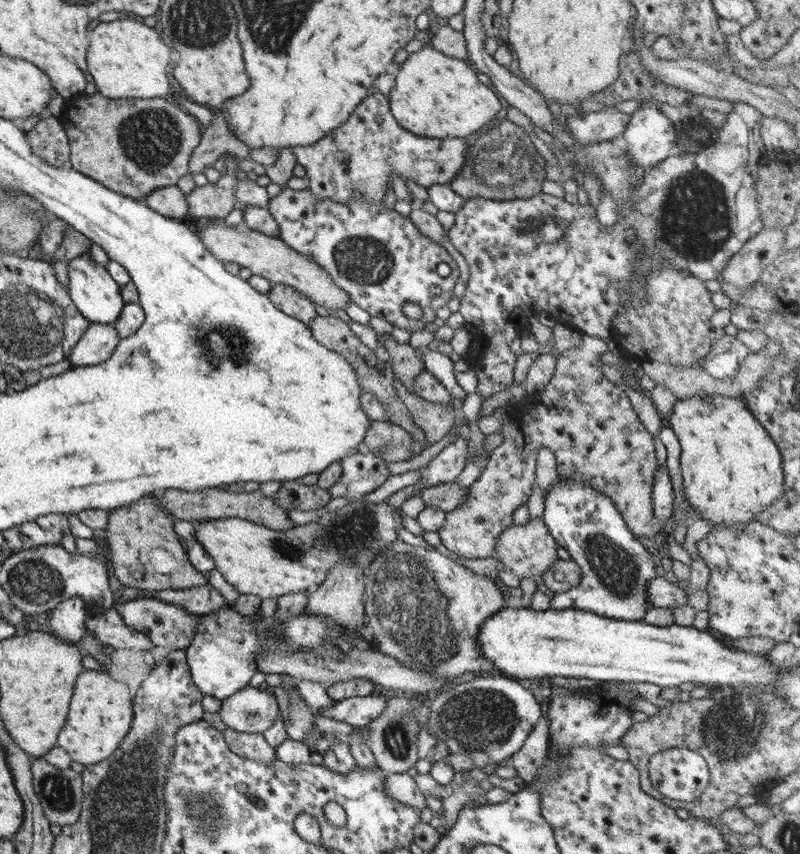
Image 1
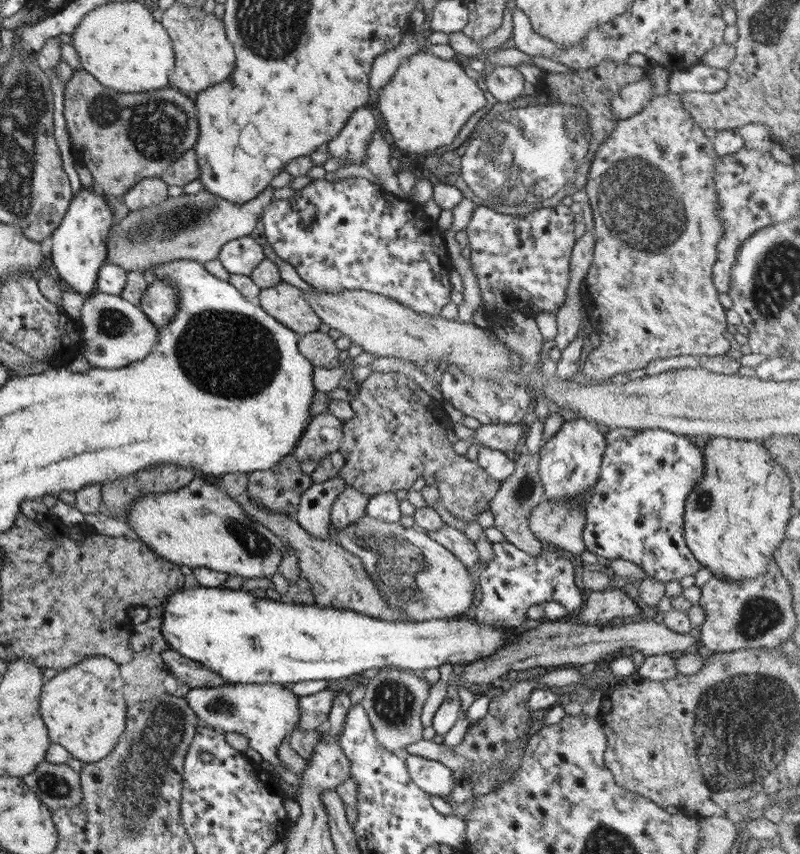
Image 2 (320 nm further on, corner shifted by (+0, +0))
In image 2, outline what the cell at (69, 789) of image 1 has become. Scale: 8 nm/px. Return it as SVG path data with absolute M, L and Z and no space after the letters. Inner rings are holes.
M43 760L29 774L22 776L20 779L35 793L42 805L51 812L57 810L57 808L79 806L82 799L77 772L63 763L51 764Z

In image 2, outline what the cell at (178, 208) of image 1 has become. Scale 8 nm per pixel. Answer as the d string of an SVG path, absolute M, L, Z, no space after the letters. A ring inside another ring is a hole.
M159 176L141 179L125 192L122 201L129 211L139 210L149 205L163 203L167 198L167 188Z

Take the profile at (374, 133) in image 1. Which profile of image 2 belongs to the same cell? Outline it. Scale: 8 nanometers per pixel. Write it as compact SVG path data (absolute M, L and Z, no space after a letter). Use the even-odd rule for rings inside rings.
M368 106L356 108L356 110L349 116L343 129L334 136L326 145L328 146L328 155L331 159L344 160L348 164L361 164L365 161L366 146L373 132L377 131L377 118L375 113Z

